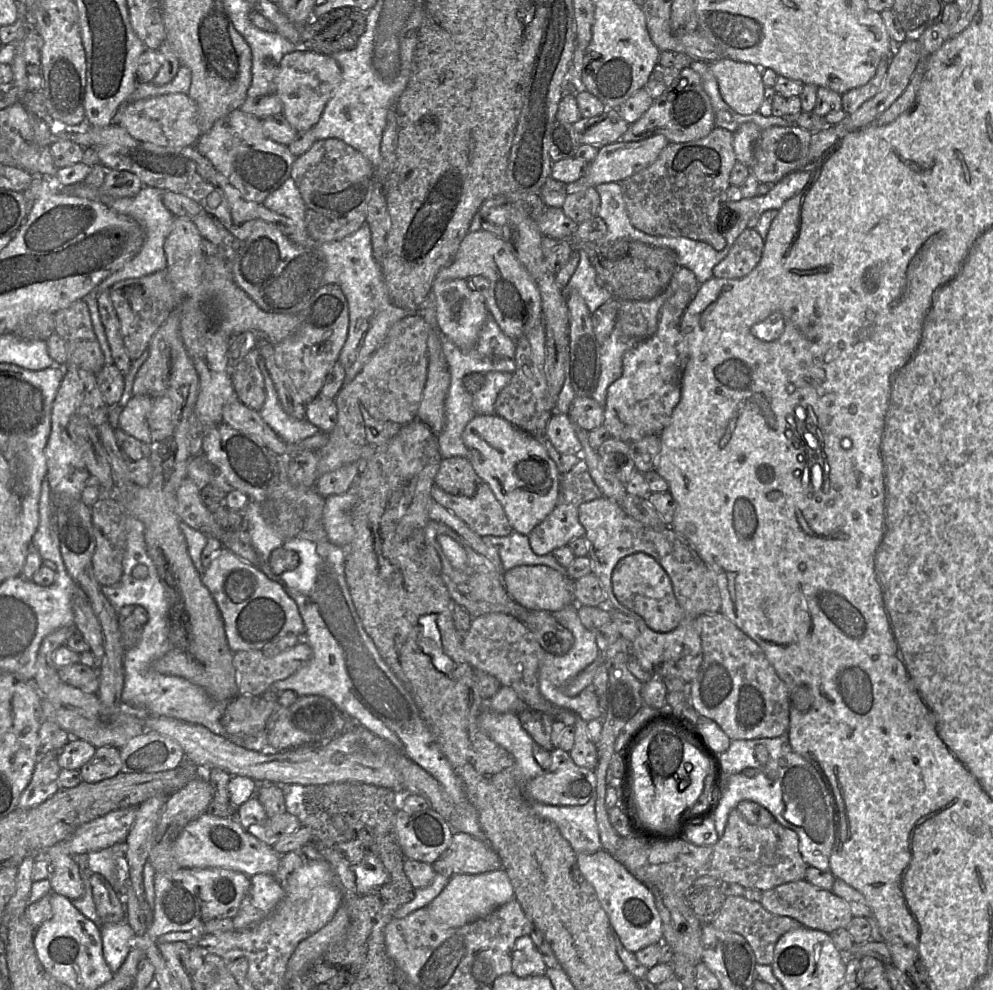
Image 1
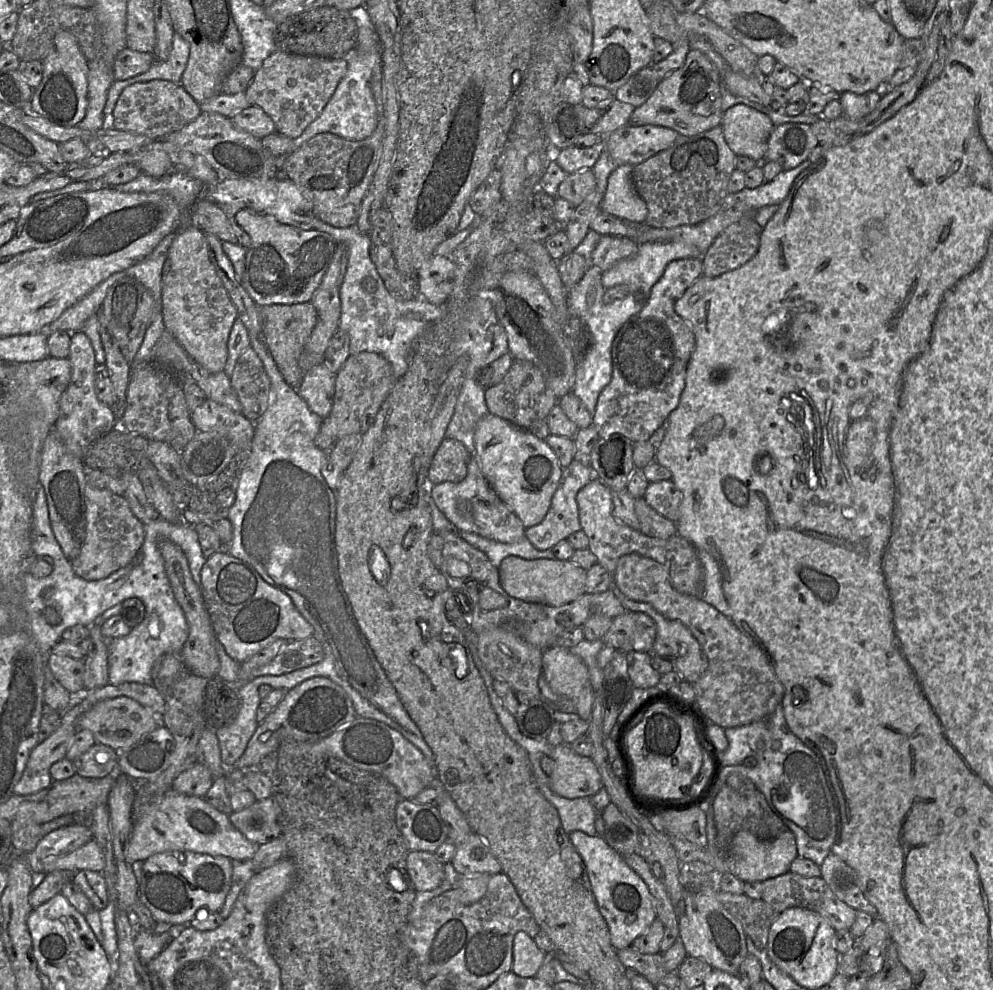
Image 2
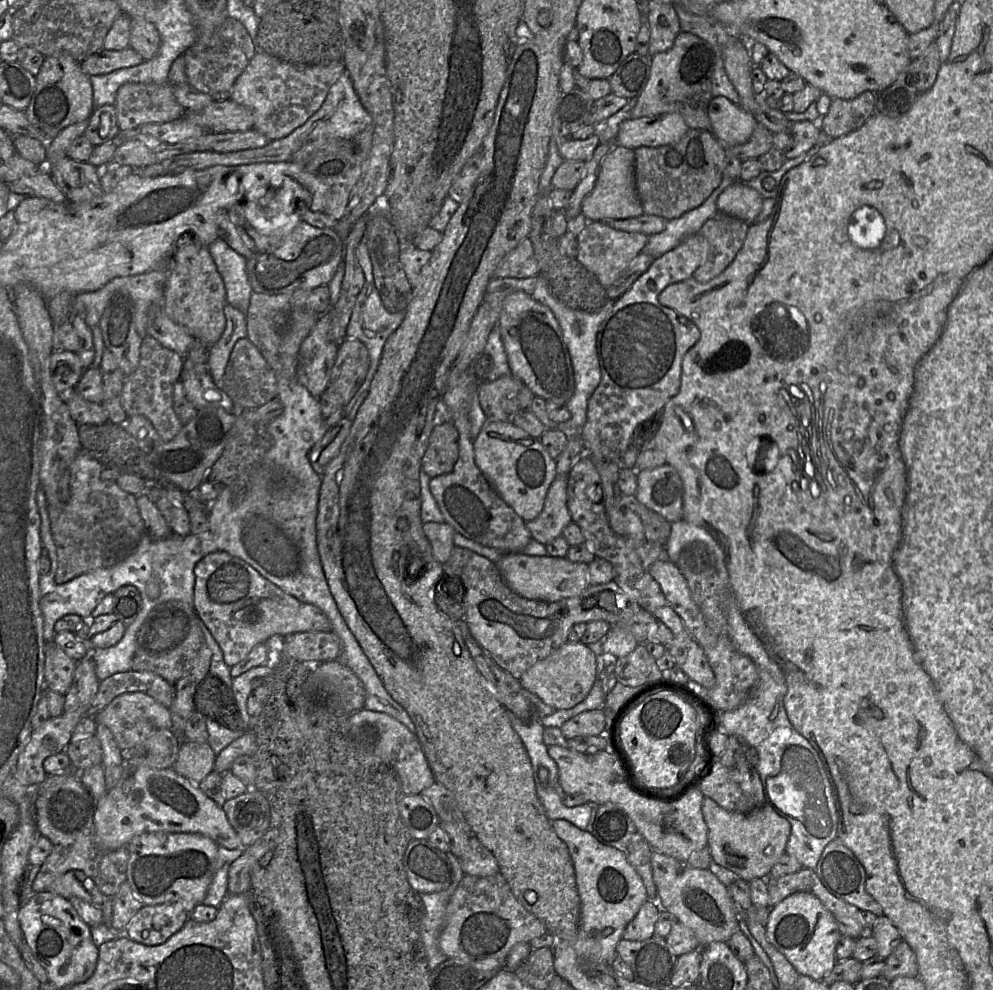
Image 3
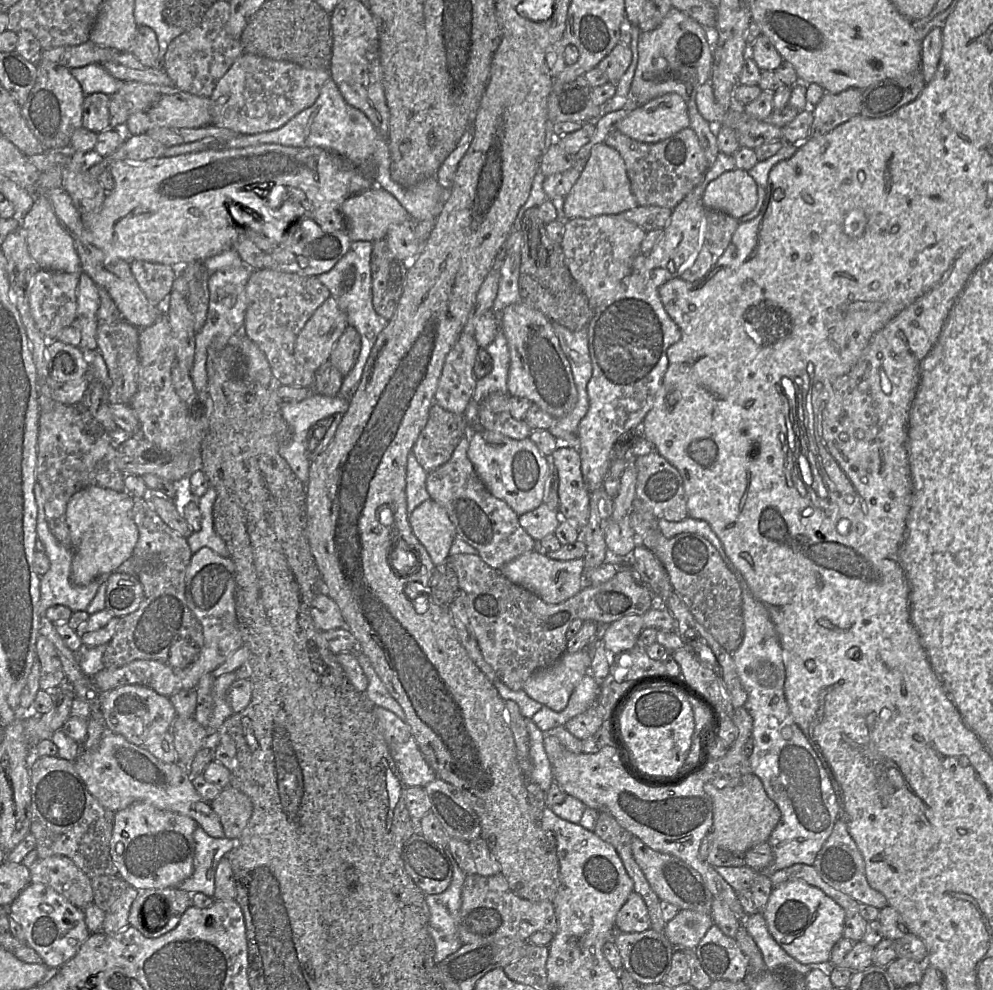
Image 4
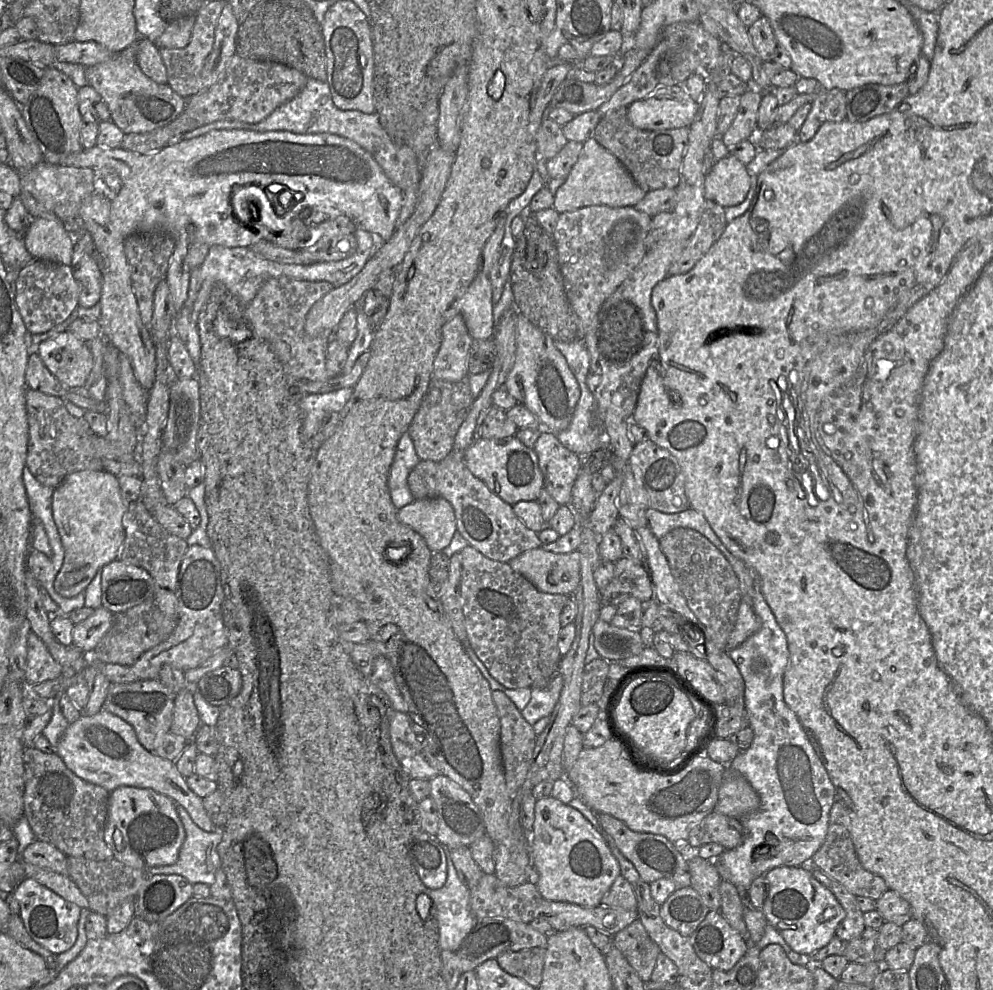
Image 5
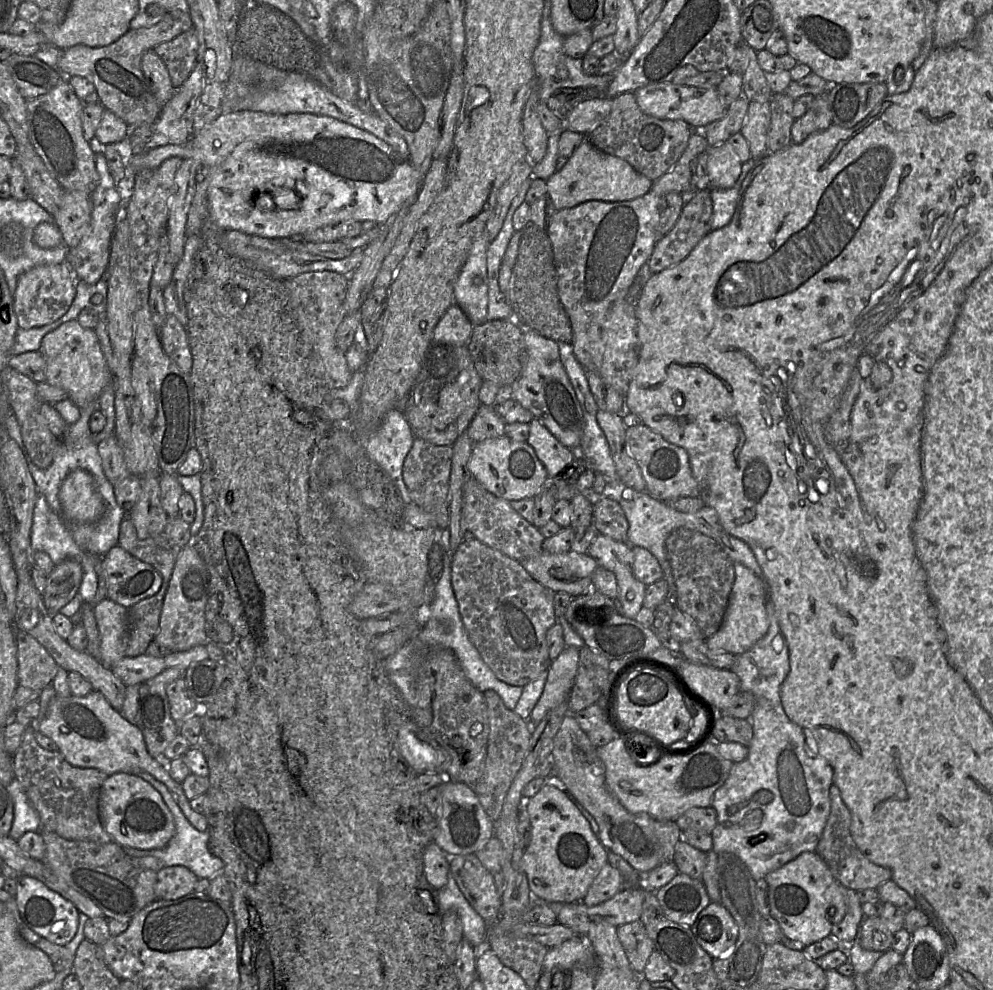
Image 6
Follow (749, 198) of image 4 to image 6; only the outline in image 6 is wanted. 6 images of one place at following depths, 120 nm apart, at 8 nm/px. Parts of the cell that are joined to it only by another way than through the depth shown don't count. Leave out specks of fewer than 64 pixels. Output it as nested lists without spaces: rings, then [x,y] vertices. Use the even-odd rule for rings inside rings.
[[[728,142],[709,147],[706,184],[708,188],[729,189],[737,182],[742,162]]]

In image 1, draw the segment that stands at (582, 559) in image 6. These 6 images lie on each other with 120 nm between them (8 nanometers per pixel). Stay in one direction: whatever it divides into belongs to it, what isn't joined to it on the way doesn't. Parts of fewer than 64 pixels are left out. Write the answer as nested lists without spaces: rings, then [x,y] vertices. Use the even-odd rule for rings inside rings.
[[[521,565],[502,574],[504,587],[511,598],[530,610],[554,613],[574,603],[574,582],[568,576],[544,565]]]

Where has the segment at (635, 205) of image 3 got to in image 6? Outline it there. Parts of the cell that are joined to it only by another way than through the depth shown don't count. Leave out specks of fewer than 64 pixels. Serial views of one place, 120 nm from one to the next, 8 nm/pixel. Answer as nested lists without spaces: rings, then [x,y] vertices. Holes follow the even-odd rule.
[[[588,138],[574,151],[565,165],[552,174],[547,183],[547,195],[556,211],[581,203],[599,200],[619,202],[633,200],[650,191],[653,181],[637,172],[628,162],[596,148]]]

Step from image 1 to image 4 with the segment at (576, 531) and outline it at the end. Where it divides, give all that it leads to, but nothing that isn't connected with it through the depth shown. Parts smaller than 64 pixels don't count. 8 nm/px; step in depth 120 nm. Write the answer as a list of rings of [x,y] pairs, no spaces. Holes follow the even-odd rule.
[[[544,502],[519,516],[519,524],[536,542],[553,535],[561,520],[559,511],[550,509]]]

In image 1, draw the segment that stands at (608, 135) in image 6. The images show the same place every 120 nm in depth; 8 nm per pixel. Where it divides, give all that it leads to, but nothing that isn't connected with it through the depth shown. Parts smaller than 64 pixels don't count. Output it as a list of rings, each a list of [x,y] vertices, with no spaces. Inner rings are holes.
[[[714,127],[705,137],[683,143],[669,143],[658,158],[647,168],[622,181],[625,207],[633,226],[650,235],[686,237],[705,242],[716,250],[725,247],[720,232],[721,212],[724,211],[726,191],[730,186],[730,173],[736,163],[733,149],[733,133]]]

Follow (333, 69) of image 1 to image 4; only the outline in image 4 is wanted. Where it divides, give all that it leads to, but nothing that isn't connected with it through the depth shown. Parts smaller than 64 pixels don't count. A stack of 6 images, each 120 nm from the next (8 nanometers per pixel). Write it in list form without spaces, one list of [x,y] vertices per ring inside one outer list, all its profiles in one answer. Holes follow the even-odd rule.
[[[242,54],[219,79],[209,97],[212,125],[228,128],[237,134],[279,129],[312,106],[329,79],[328,69],[307,69],[286,61]]]

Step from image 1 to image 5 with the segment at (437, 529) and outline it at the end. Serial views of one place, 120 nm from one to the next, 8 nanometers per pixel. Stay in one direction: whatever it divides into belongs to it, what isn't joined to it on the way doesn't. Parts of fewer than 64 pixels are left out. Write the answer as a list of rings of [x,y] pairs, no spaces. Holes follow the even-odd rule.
[[[471,545],[461,550],[460,556],[460,593],[468,642],[490,674],[509,689],[532,688],[536,680],[550,679],[557,674],[562,658],[558,650],[562,628],[560,614],[570,596],[541,592],[524,576],[515,572],[508,562],[492,560]],[[621,557],[615,562],[610,583],[600,590],[600,603],[601,606],[618,606],[630,597],[641,602],[648,601],[654,599],[654,589],[641,562]]]

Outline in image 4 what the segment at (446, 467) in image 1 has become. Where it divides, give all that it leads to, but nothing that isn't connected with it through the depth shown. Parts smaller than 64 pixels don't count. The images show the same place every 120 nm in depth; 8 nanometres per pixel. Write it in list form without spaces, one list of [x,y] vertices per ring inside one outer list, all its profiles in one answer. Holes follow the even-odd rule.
[[[435,402],[412,452],[429,473],[451,458],[460,439],[466,434],[470,434],[469,418],[449,412]]]

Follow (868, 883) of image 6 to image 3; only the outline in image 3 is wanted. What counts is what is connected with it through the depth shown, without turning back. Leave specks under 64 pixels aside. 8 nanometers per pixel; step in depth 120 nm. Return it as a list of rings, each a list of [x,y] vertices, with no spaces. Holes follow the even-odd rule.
[[[838,837],[826,845],[814,871],[836,897],[877,917],[883,915],[881,905],[866,891],[863,865]]]

